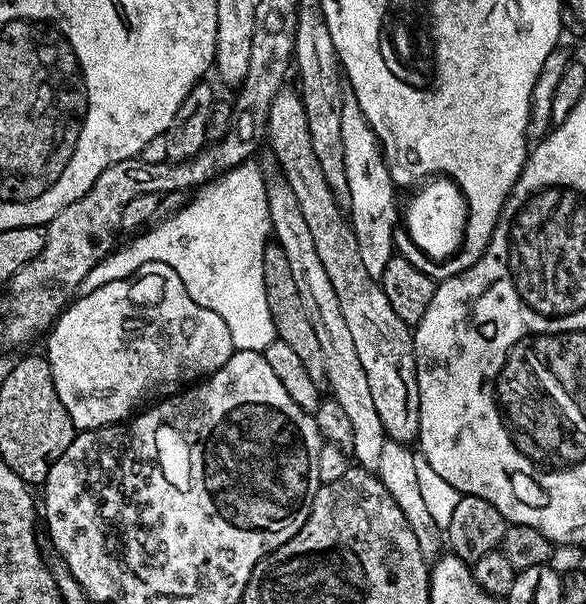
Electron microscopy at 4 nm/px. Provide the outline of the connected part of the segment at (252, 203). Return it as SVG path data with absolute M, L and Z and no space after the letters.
M255 163L237 165L196 189L194 196L197 197L194 200L192 197L174 216L154 223L150 232L145 230L134 235L130 244L122 248L120 245L104 260L91 266L87 278L79 282L76 295L86 296L99 290L99 286L107 286L107 282L126 280L147 262L163 262L179 274L187 294L191 294L195 302L215 310L215 314L227 322L236 351L264 352L277 339L263 282L263 254L271 243L273 227L263 168Z

